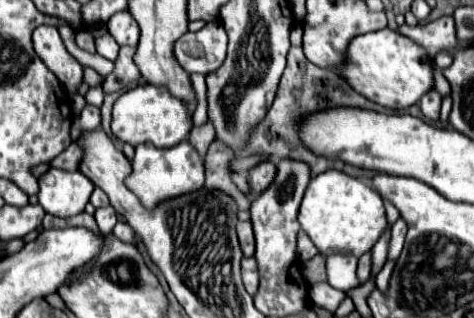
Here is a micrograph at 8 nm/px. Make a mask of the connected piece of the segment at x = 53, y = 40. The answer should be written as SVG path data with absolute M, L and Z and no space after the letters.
M41 25L33 31L33 47L45 67L61 81L67 93L75 95L83 81L83 67L65 49L61 35L55 27Z

